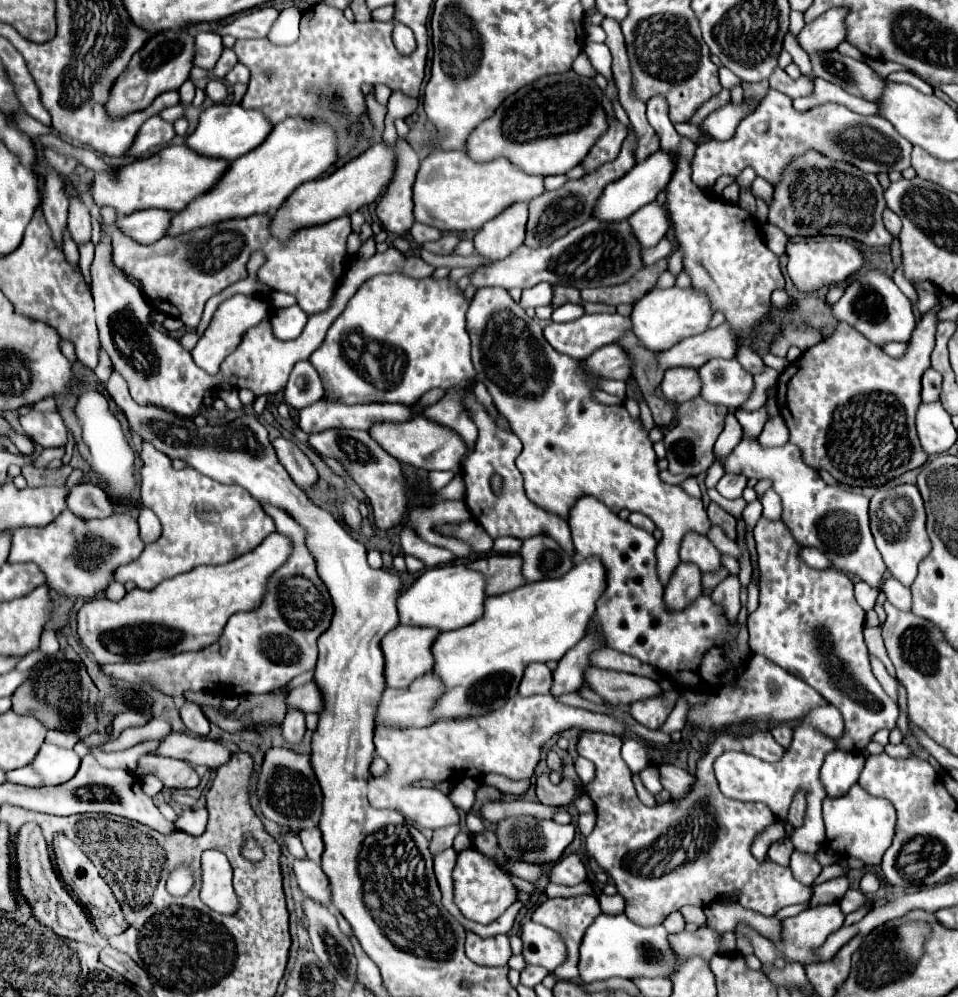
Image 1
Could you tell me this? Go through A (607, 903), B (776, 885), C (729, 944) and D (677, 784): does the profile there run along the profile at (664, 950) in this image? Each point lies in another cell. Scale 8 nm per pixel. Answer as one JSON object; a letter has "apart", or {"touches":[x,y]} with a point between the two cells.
{"A":{"touches":[612,914]},"B":{"touches":[640,924]},"C":"apart","D":"apart"}

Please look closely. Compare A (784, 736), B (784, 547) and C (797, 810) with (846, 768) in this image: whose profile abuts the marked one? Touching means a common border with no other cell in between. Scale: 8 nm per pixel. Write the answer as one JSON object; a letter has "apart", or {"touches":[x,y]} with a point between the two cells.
{"A":"apart","B":{"touches":[850,751]},"C":"apart"}

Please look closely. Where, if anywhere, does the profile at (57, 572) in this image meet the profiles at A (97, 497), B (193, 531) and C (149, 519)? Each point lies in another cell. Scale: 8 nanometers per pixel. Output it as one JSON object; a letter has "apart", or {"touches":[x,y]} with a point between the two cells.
{"A":{"touches":[90,518]},"B":{"touches":[128,563]},"C":{"touches":[139,533]}}

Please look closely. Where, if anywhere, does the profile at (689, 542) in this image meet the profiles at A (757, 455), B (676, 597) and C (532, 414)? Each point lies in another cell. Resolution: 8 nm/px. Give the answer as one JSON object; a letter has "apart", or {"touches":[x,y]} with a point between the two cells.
{"A":"apart","B":{"touches":[694,564]},"C":{"touches":[682,541]}}

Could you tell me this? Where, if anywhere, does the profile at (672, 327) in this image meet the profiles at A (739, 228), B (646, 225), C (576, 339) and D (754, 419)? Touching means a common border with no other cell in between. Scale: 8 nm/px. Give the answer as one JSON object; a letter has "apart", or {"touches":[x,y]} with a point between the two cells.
{"A":{"touches":[706,294]},"B":"apart","C":{"touches":[631,323]},"D":"apart"}

